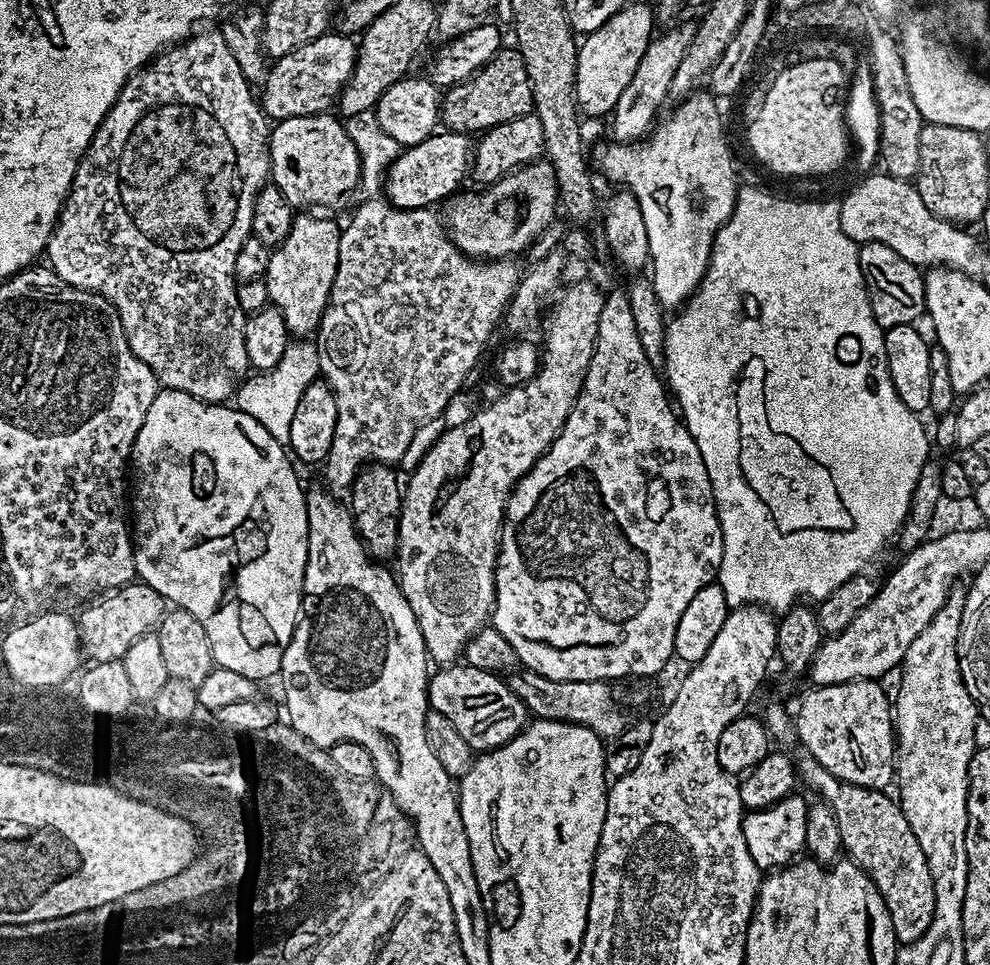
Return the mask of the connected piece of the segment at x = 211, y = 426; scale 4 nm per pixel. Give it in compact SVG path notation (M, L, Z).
M173 388L157 391L154 402L150 402L150 410L146 410L142 430L138 430L130 457L130 472L131 475L132 472L136 475L137 480L136 489L133 492L131 489L130 492L136 576L152 587L169 605L185 608L187 612L194 614L194 618L198 618L198 622L202 622L202 630L206 630L206 638L210 638L213 661L219 667L234 670L252 681L261 682L267 676L275 677L279 673L282 654L294 634L294 626L300 613L300 595L308 549L308 506L305 489L300 489L300 480L292 469L293 461L285 445L272 438L270 431L250 414L240 412L235 406L224 407L228 406L223 403L205 404L203 400Z

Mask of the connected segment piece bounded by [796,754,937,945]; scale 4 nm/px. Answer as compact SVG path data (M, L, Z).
M810 755L802 758L796 764L801 783L816 791L834 811L842 835L843 851L867 873L882 894L897 941L901 945L917 941L929 929L937 903L924 850L899 803L883 789L840 780Z

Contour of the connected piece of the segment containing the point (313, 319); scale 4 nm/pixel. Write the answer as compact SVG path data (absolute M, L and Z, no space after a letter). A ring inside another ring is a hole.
M308 210L301 212L304 212L301 216L300 213L293 215L292 225L284 240L271 249L268 271L262 277L271 307L279 310L289 333L296 338L307 337L319 329L338 270L338 246L342 231L341 225L336 225L328 216L311 216Z

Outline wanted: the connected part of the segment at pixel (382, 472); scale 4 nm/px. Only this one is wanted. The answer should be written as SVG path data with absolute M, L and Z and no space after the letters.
M370 462L357 471L350 489L349 509L355 522L356 532L365 547L379 563L391 563L396 556L397 526L400 522L402 484L398 482L391 465L384 462Z

